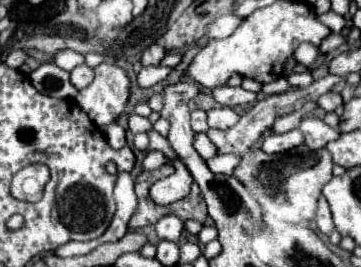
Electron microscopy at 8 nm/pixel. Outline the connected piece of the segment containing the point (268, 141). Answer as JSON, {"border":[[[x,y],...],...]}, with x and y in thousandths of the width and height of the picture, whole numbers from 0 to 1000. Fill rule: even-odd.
{"border":[[[814,479],[814,487],[787,494],[787,502],[742,502],[726,532],[726,562],[742,577],[765,577],[765,569],[792,569],[803,554],[820,554],[837,532],[842,532],[837,494],[825,479]]]}

